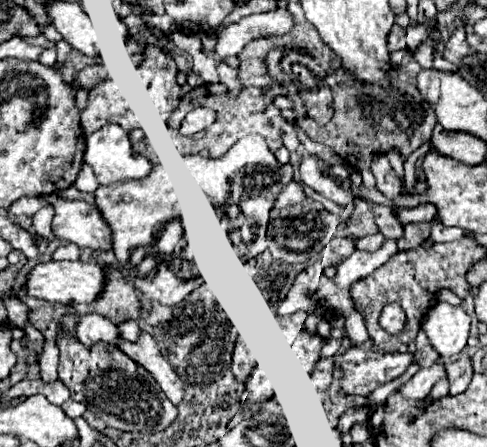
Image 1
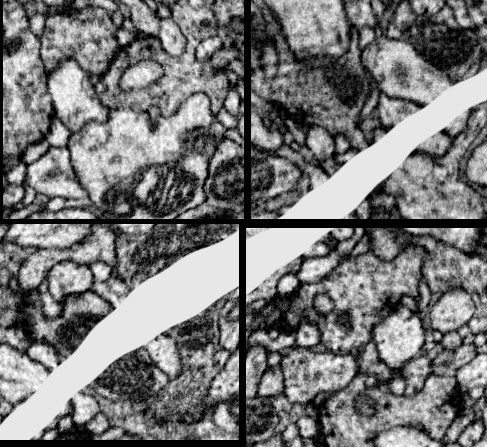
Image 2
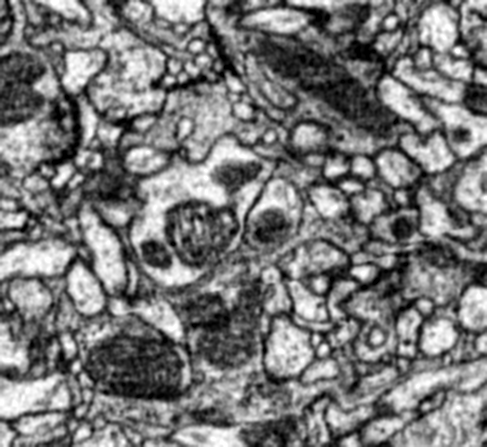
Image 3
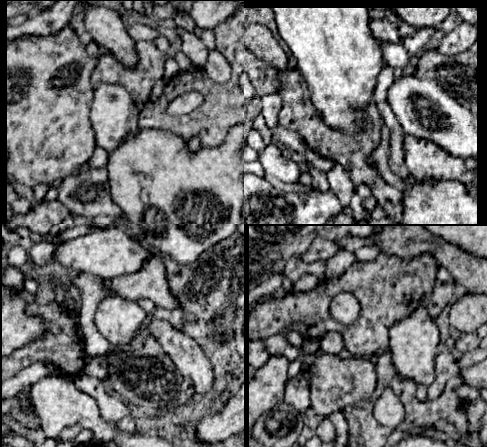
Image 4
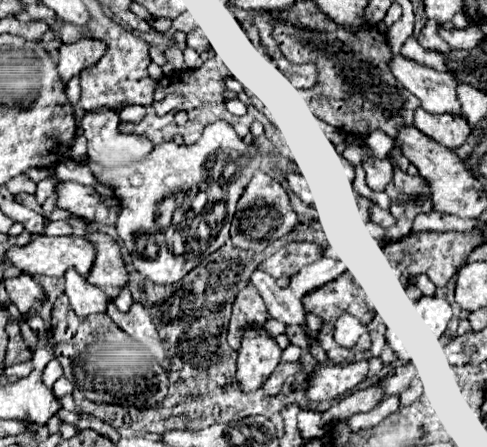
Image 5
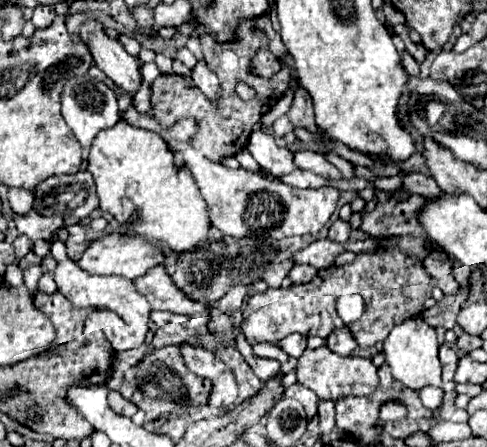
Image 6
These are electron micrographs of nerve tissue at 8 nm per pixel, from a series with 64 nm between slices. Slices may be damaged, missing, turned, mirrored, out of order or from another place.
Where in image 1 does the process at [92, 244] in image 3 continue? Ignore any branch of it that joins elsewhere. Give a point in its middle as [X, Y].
[119, 302]

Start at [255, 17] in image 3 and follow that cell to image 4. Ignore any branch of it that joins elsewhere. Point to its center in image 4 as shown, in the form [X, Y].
[211, 10]

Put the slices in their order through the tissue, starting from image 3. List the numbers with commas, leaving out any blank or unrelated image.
3, 5, 1, 2, 4, 6

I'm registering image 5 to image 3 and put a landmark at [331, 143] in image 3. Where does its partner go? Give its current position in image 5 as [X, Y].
[343, 115]

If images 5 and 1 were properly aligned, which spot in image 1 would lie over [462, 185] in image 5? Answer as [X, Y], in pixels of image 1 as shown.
[474, 199]

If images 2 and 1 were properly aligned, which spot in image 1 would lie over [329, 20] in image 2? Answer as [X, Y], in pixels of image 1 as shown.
[381, 67]

